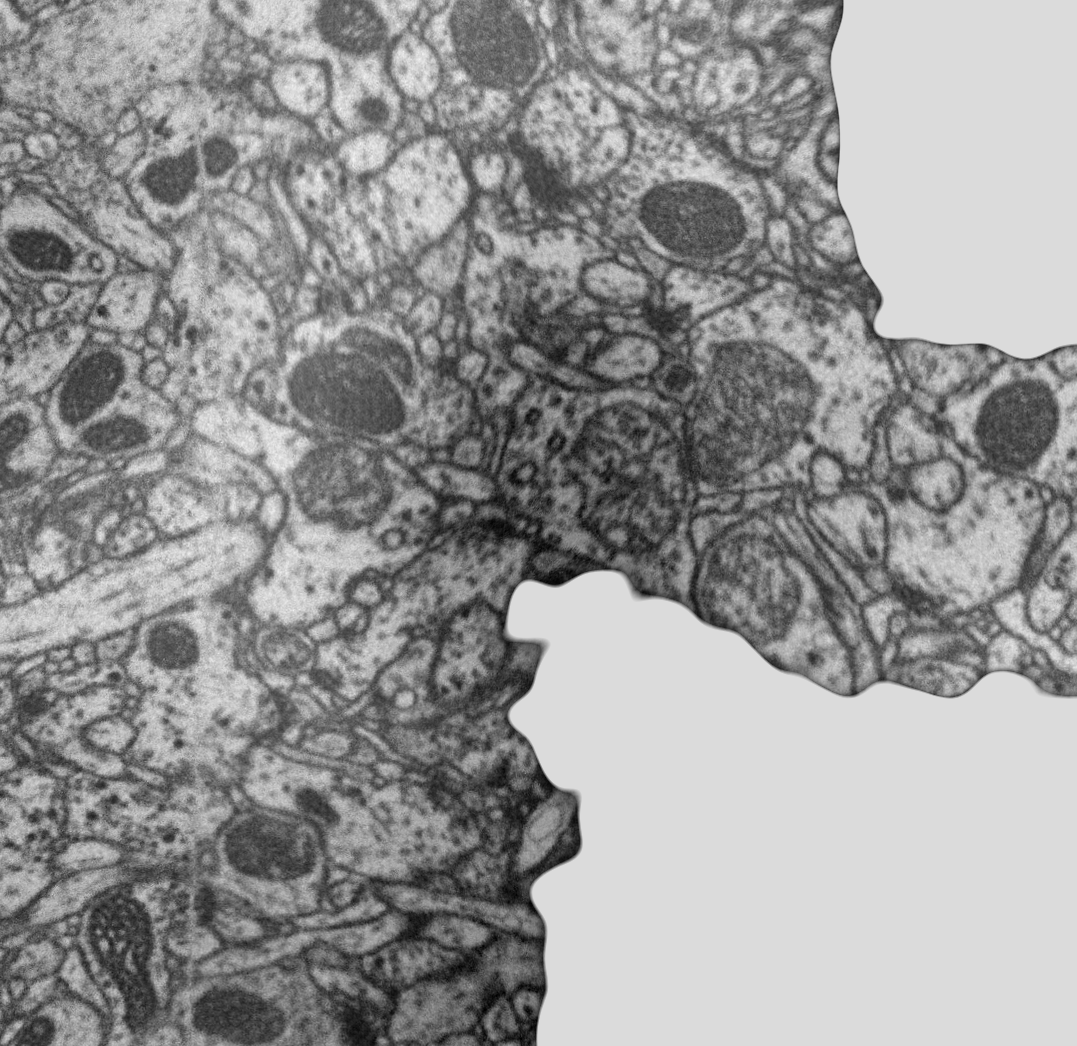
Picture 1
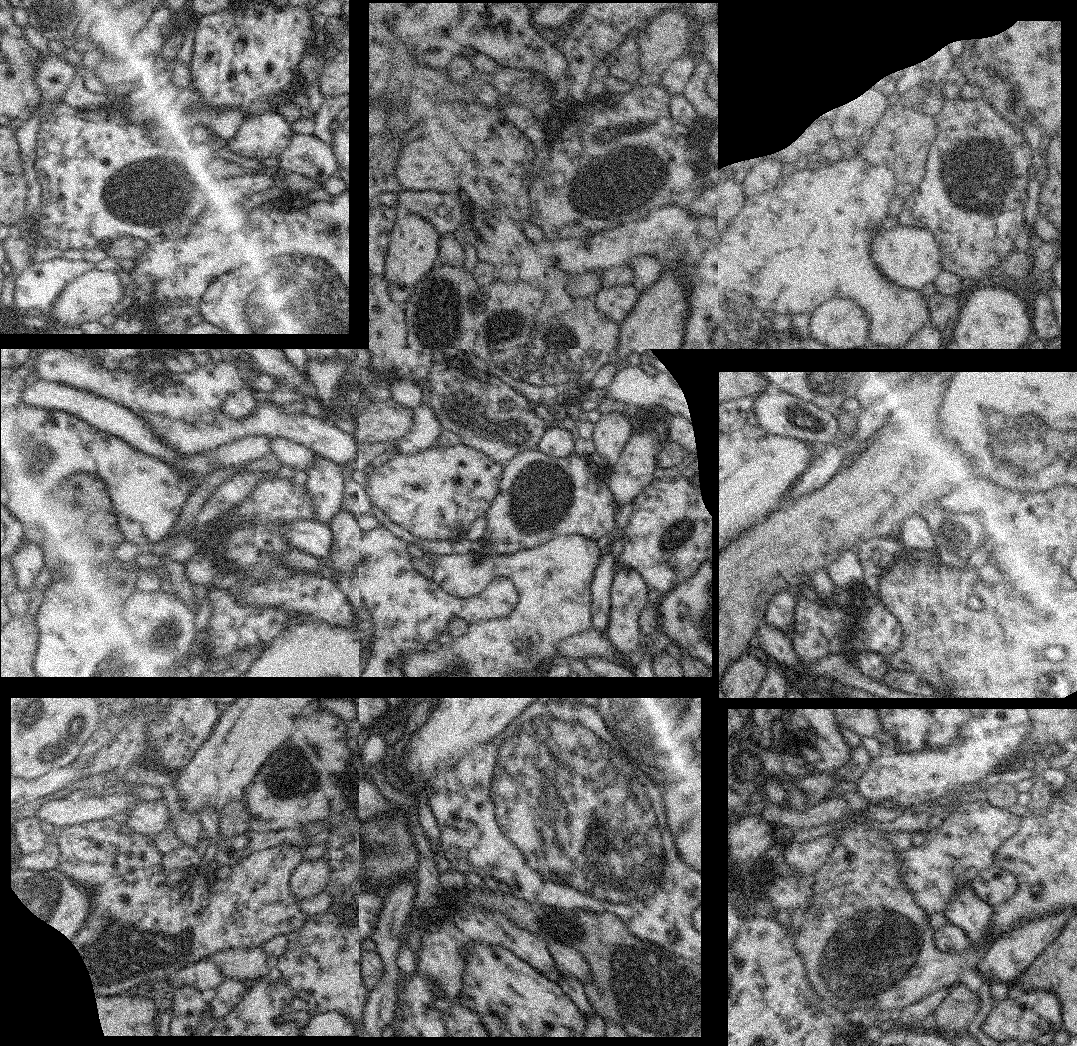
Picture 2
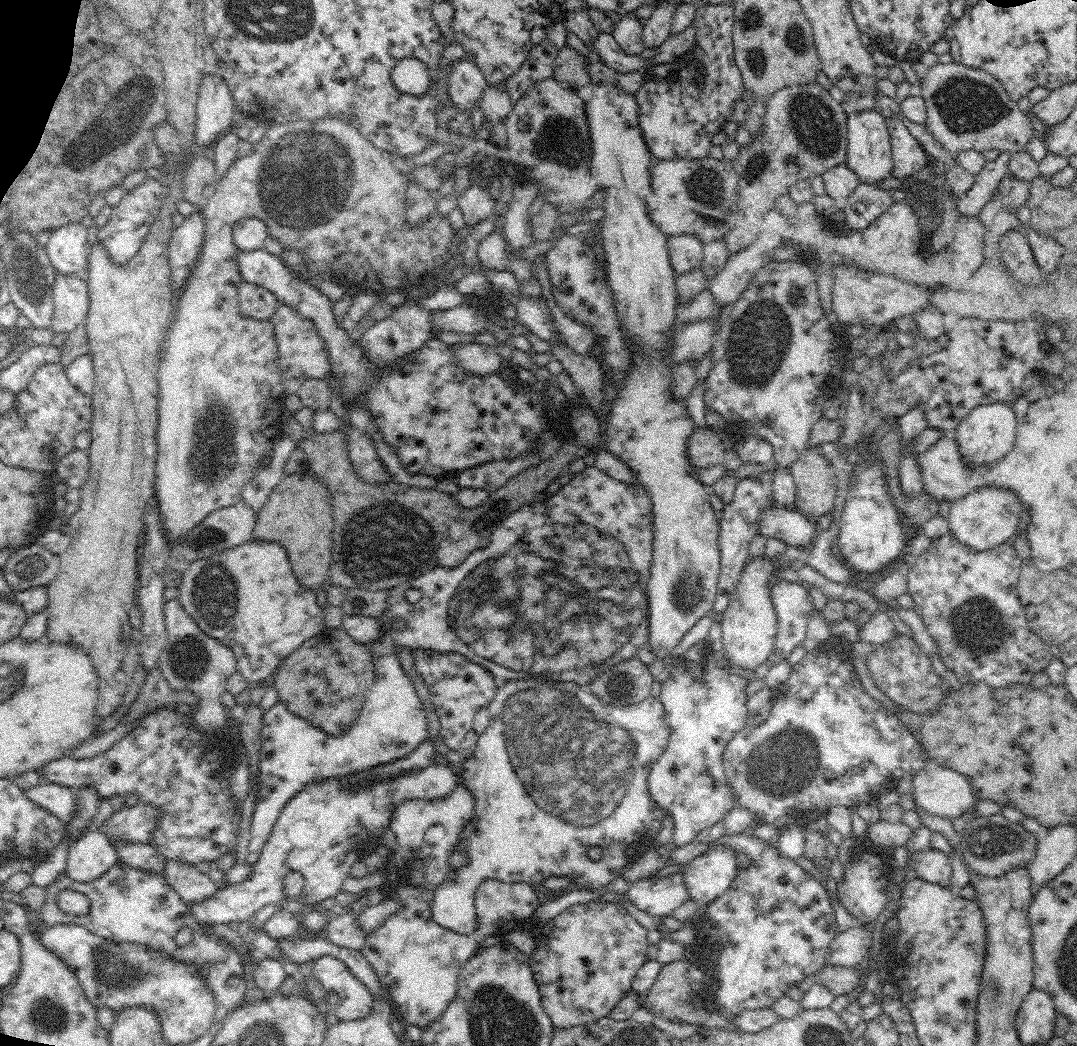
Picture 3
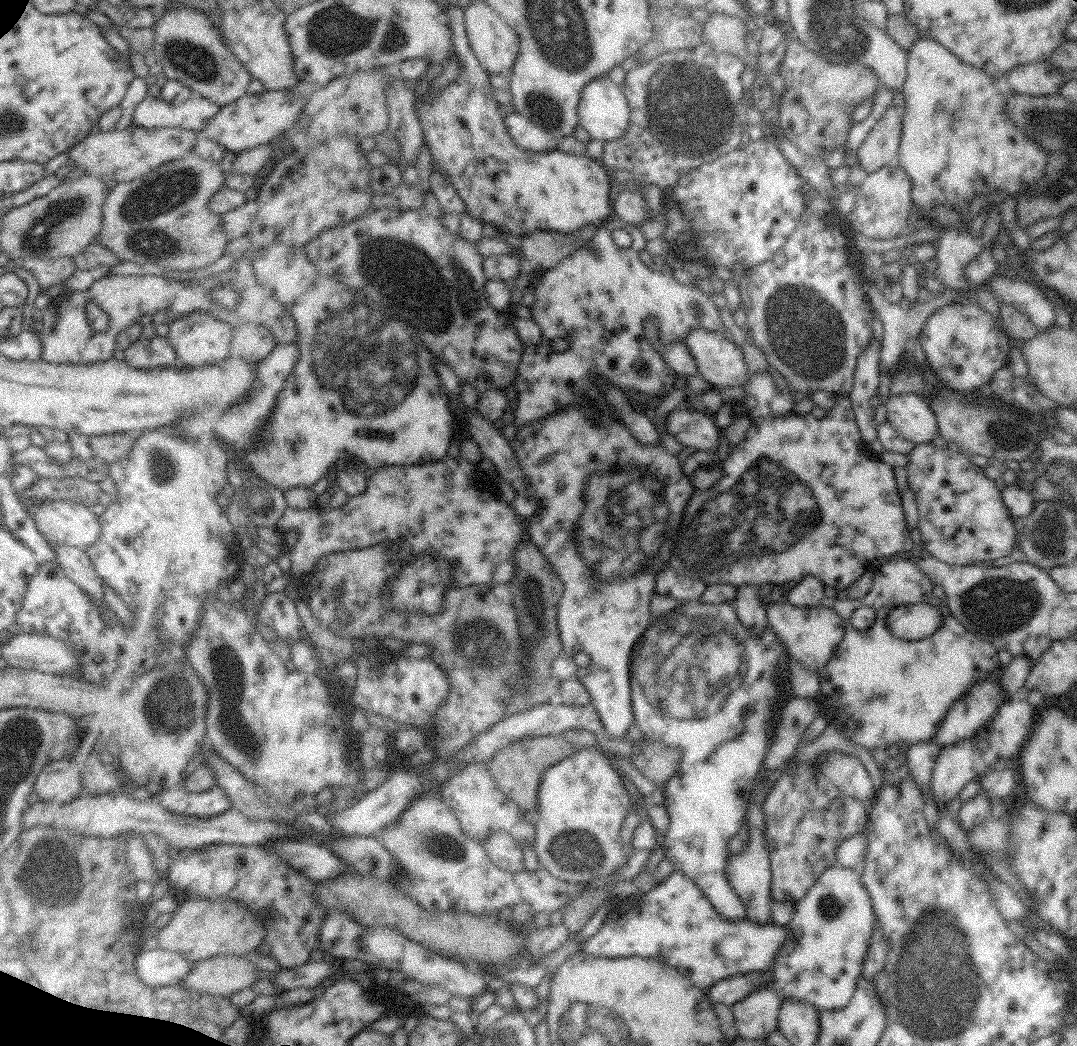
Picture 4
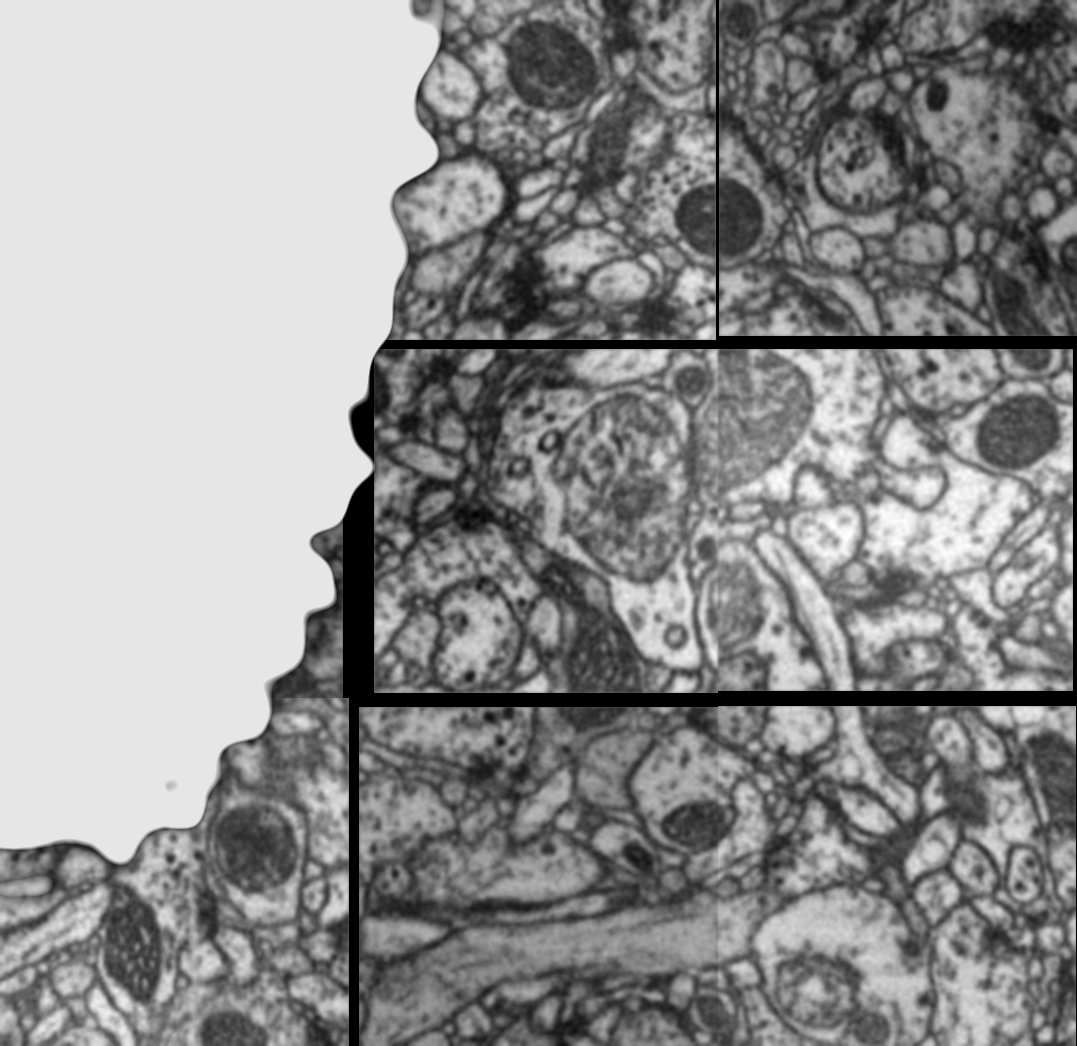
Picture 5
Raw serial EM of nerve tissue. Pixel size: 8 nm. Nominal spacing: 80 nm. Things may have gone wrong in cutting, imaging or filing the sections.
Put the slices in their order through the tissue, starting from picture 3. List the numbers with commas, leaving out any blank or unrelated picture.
3, 2, 5, 1, 4

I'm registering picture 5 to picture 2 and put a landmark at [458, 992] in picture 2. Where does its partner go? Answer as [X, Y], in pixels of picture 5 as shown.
[431, 601]

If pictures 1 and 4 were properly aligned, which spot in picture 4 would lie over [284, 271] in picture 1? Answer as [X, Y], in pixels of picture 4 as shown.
[402, 159]

